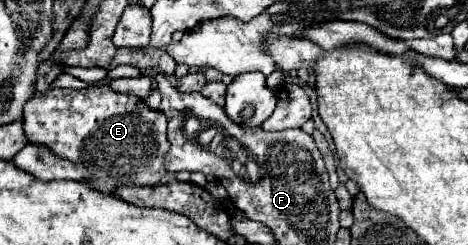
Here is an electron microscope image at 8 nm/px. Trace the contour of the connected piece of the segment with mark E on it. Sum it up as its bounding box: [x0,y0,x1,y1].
[22,85,170,193]

